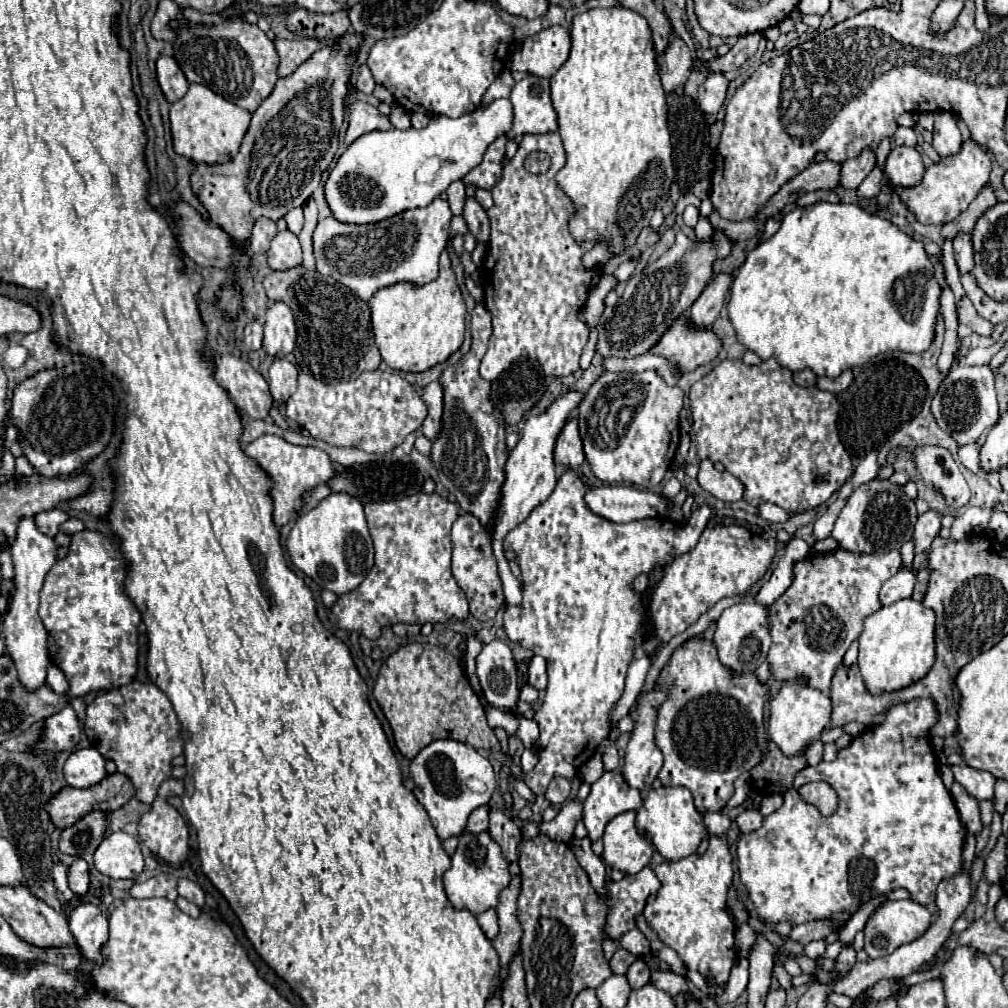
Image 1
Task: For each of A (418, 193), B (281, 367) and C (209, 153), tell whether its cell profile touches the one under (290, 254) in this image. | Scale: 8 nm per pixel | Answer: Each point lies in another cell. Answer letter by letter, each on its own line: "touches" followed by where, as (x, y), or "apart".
A: apart
B: apart
C: apart

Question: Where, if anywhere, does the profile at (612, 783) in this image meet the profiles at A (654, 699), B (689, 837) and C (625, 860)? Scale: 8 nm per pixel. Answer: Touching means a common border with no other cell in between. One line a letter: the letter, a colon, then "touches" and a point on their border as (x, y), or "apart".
A: touches (630, 785)
B: touches (642, 802)
C: touches (614, 817)

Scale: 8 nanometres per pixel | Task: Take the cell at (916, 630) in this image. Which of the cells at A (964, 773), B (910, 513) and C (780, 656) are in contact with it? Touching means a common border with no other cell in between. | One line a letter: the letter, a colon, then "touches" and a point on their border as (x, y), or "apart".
A: apart
B: apart
C: touches (865, 617)

